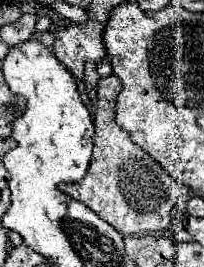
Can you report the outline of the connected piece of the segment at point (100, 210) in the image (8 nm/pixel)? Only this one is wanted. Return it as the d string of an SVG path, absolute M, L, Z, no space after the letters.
M106 76L100 78L98 82L98 106L96 106L96 134L94 134L94 154L90 168L84 176L82 182L78 184L59 184L58 188L65 194L70 194L78 202L86 204L92 212L96 212L102 220L106 220L112 228L116 228L122 236L136 236L136 234L150 234L150 232L164 232L172 226L172 214L176 210L180 196L188 194L186 186L176 184L174 178L170 178L160 164L156 164L142 148L138 148L132 140L130 134L122 128L118 128L114 116L116 116L116 98L122 90L122 82L116 76Z

